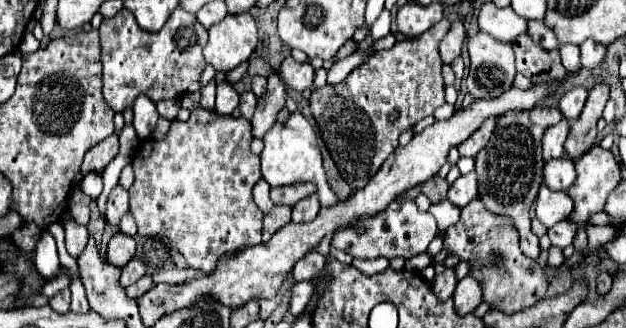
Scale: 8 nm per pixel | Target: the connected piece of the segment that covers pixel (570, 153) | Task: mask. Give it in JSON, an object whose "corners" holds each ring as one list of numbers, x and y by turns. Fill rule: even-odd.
{"corners":[[595,85,589,91,587,103,581,111,581,117,571,123,571,131,565,141,567,157,579,159,593,147,595,137,597,137,597,121,601,119,607,101,609,101,609,87,607,85]]}

